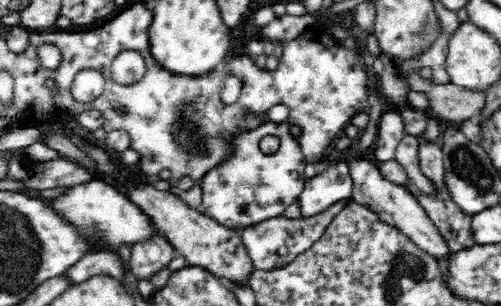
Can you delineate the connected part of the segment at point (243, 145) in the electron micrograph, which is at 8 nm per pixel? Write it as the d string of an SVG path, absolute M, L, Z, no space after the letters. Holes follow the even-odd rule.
M268 121L256 129L242 130L232 138L232 153L199 182L203 215L222 226L242 231L282 216L296 202L307 180L304 174L307 163L298 139L290 134L290 126L288 121ZM266 135L276 135L280 139L278 149L270 154L263 153L258 145Z

